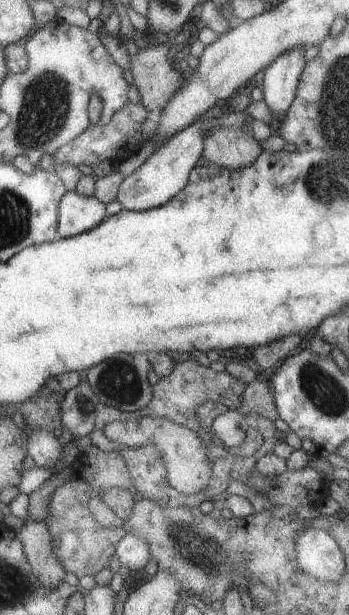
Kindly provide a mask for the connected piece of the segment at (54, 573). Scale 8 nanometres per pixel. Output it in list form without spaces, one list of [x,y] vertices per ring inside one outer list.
[[[26,520],[16,533],[16,539],[22,544],[32,576],[38,578],[38,582],[46,588],[56,588],[60,582],[64,582],[65,572],[52,554],[46,524],[42,520]]]

